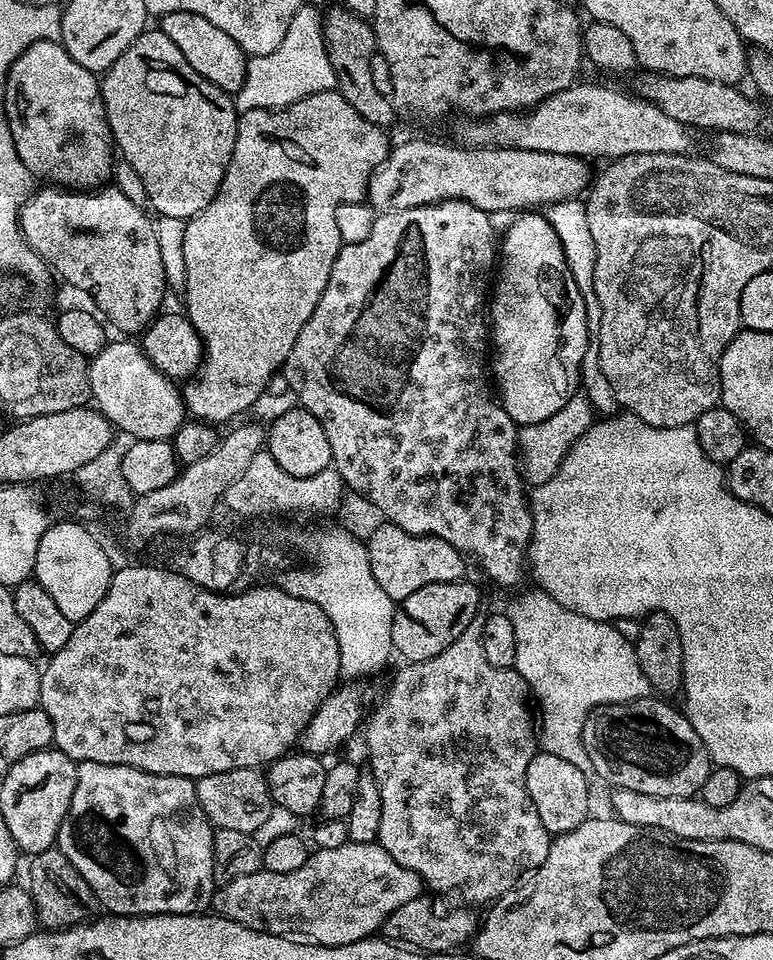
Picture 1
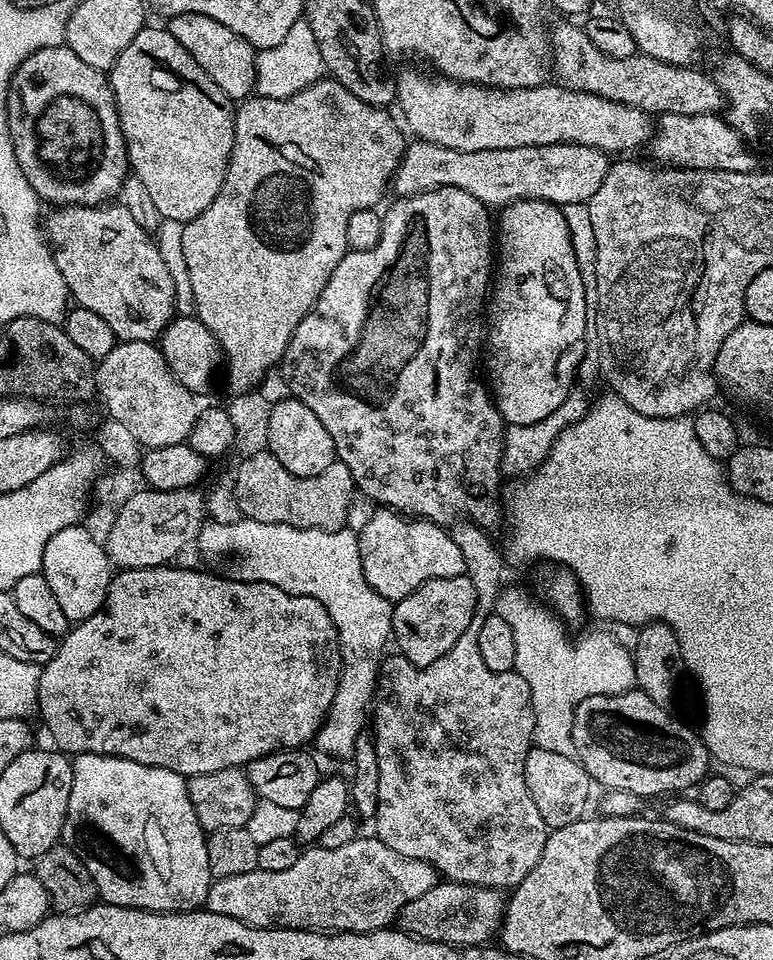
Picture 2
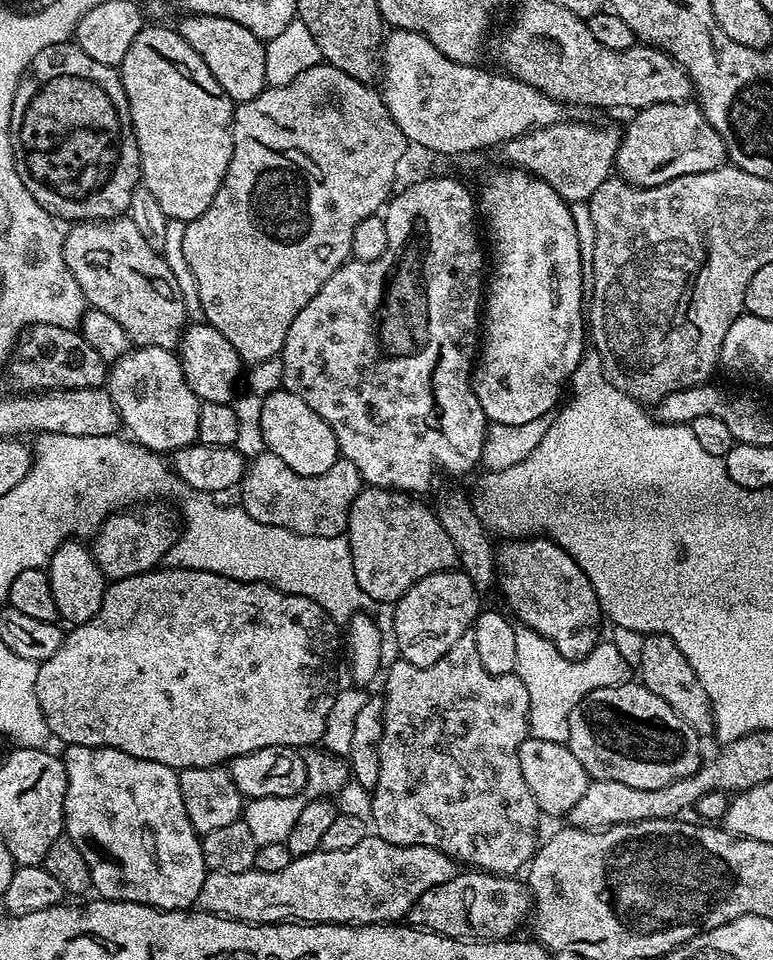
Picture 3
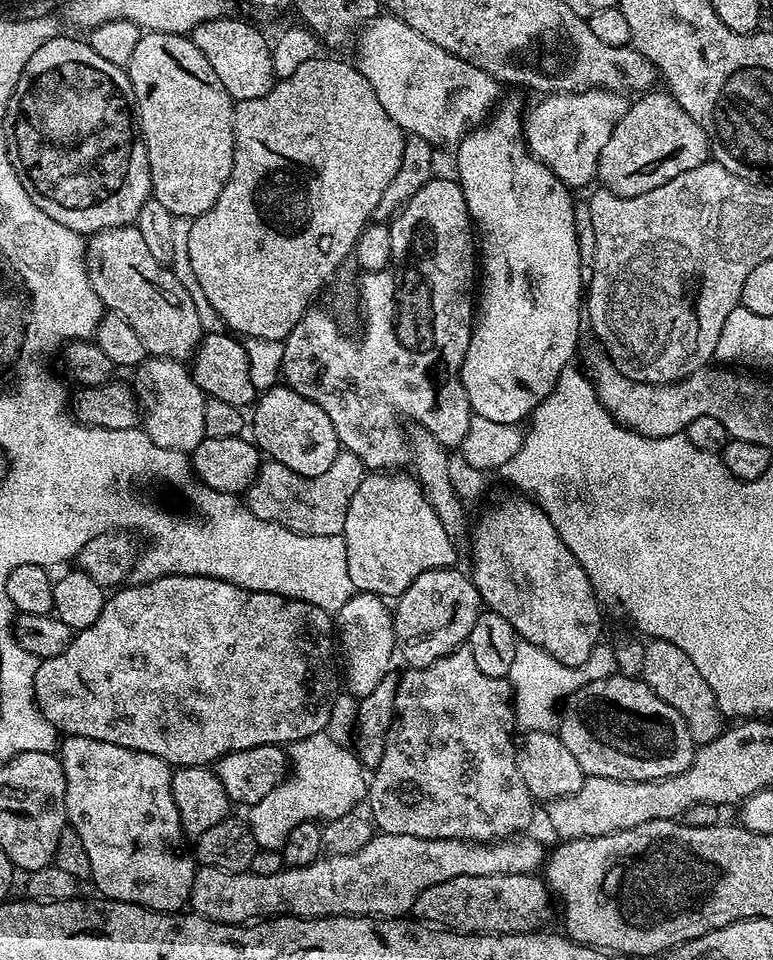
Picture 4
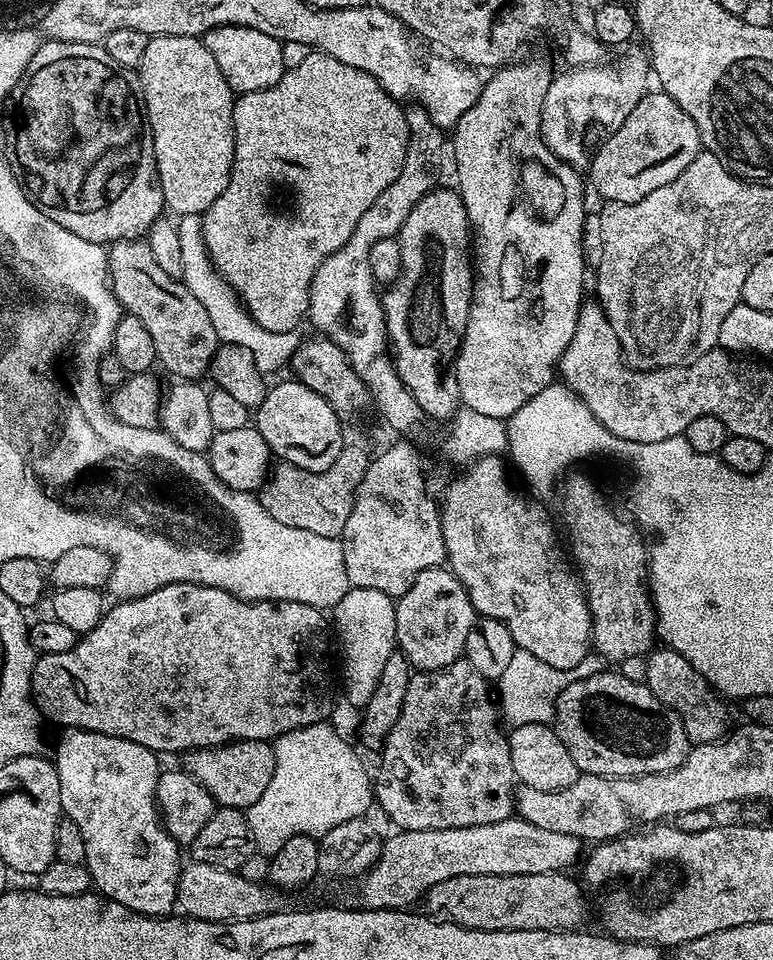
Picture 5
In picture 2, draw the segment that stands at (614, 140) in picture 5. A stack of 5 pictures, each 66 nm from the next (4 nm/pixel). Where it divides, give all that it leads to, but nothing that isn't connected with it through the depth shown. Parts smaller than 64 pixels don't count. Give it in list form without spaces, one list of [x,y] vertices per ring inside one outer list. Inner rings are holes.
[[[666,114],[655,121],[650,137],[652,156],[664,166],[697,168],[707,172],[755,172],[756,156],[751,152],[749,141],[735,132],[723,115],[713,114]]]

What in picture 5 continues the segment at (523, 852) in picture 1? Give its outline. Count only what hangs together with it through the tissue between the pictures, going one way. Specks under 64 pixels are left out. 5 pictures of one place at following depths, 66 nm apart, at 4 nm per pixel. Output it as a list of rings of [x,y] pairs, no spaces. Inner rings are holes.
[[[466,659],[455,660],[450,666],[439,668],[433,672],[417,671],[410,678],[406,686],[406,698],[402,702],[402,714],[398,714],[398,722],[394,722],[394,730],[384,739],[384,746],[379,753],[380,773],[374,776],[374,800],[380,808],[393,820],[397,829],[413,832],[414,830],[454,830],[466,826],[486,826],[494,822],[513,819],[514,816],[514,781],[516,775],[510,766],[508,738],[505,729],[500,729],[501,721],[498,719],[498,708],[488,697],[489,681],[485,680],[470,666]]]

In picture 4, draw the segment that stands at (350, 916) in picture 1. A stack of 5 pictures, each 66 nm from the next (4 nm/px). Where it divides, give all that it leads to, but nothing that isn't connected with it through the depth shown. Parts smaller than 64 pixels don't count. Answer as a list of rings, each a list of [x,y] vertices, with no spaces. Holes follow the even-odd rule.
[[[380,832],[373,835],[362,850],[354,854],[344,854],[342,856],[325,855],[318,858],[312,864],[307,864],[304,868],[290,868],[284,866],[280,872],[273,875],[259,875],[252,871],[247,872],[227,872],[217,868],[197,867],[194,886],[188,895],[188,904],[195,915],[213,920],[219,924],[247,924],[249,922],[259,922],[265,918],[275,918],[278,916],[304,916],[307,920],[322,918],[323,916],[378,916],[381,918],[404,918],[411,913],[414,902],[422,890],[430,890],[430,886],[438,886],[438,882],[450,882],[450,878],[462,878],[463,876],[497,876],[498,874],[536,874],[541,871],[546,860],[546,848],[543,848],[532,834],[517,834],[506,840],[494,840],[490,844],[473,844],[470,840],[435,840],[434,838],[414,838],[410,834],[386,834]]]

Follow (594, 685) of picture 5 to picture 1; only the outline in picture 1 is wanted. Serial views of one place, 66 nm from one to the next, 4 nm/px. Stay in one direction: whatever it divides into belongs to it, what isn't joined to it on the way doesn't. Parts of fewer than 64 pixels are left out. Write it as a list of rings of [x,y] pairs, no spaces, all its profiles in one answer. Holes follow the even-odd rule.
[[[664,698],[652,699],[631,700],[625,704],[603,704],[586,718],[582,742],[591,771],[596,771],[602,779],[609,780],[616,788],[638,790],[638,794],[658,794],[662,798],[695,797],[714,767],[706,746],[679,707],[671,708]]]

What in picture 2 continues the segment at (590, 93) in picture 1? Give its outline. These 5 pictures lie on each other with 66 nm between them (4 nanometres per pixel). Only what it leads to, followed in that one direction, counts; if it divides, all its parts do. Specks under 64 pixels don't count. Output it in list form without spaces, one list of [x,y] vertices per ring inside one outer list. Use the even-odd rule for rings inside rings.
[[[404,72],[397,78],[396,84],[394,83],[394,100],[398,105],[400,103],[400,112],[404,115],[403,123],[408,123],[407,131],[413,132],[413,137],[416,140],[425,140],[431,144],[438,146],[446,146],[450,150],[462,150],[463,152],[473,152],[474,150],[510,150],[518,146],[542,146],[543,144],[581,144],[582,146],[590,146],[597,148],[609,154],[628,154],[631,148],[640,148],[649,143],[650,137],[654,131],[653,121],[650,119],[649,113],[631,108],[625,104],[618,102],[610,102],[610,98],[602,98],[595,96],[589,92],[579,92],[578,90],[570,90],[564,87],[559,82],[549,82],[540,84],[536,88],[485,88],[483,84],[461,84],[458,80],[450,80],[447,78],[437,79],[435,75],[432,76],[419,76],[416,72]]]

